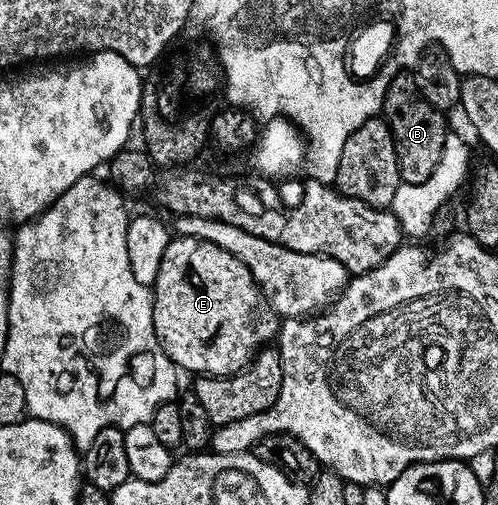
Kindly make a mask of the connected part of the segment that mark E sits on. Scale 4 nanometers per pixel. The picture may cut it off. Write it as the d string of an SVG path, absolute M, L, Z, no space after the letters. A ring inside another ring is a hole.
M170 237L151 293L153 327L160 349L173 361L174 366L182 371L194 370L192 373L197 376L239 373L252 362L258 350L268 347L279 333L278 314L269 306L268 299L257 285L247 264L213 243L197 238Z

